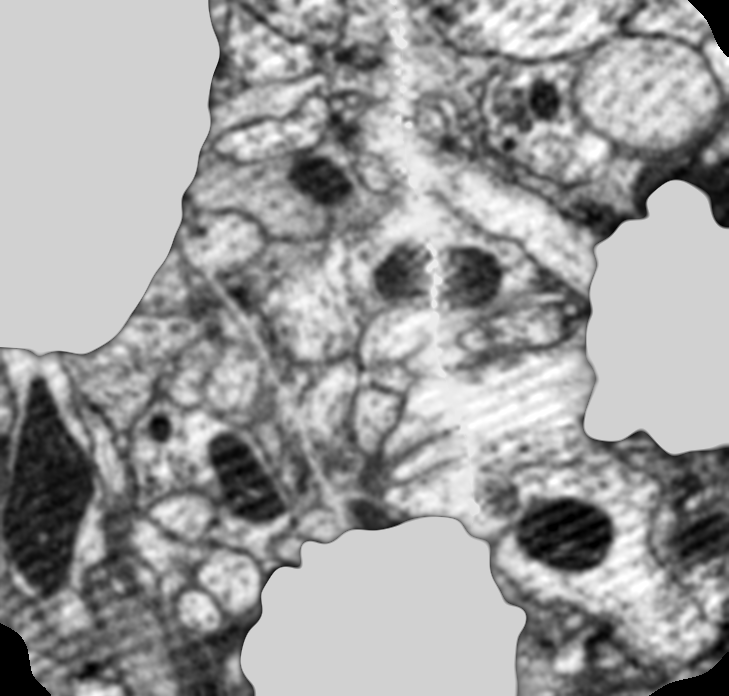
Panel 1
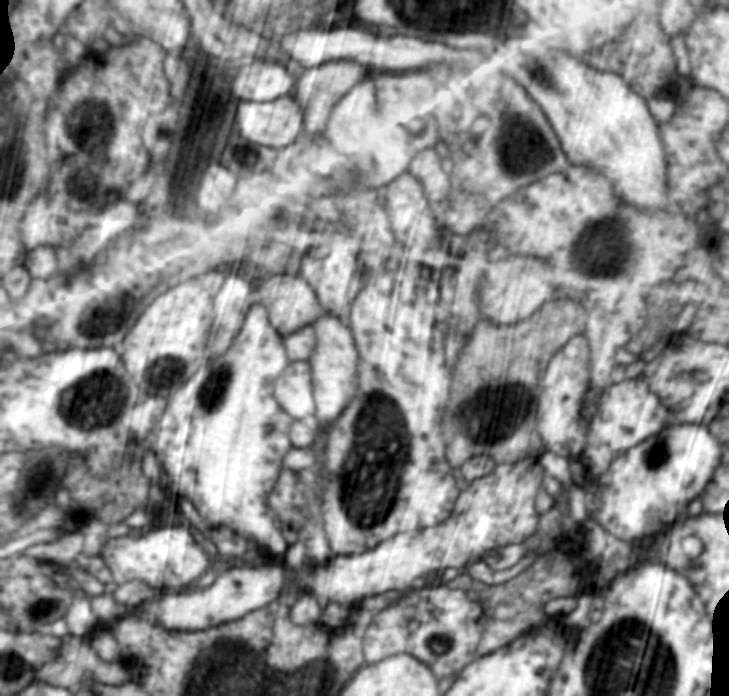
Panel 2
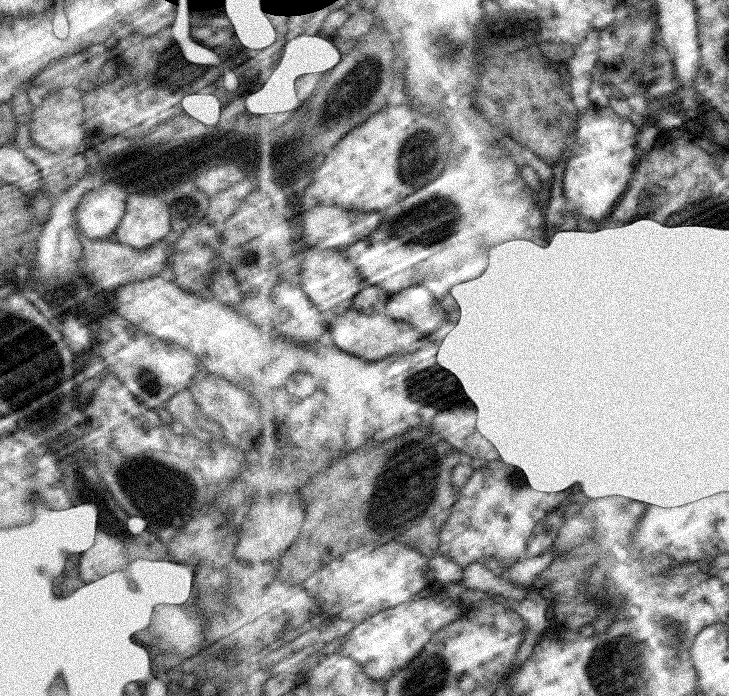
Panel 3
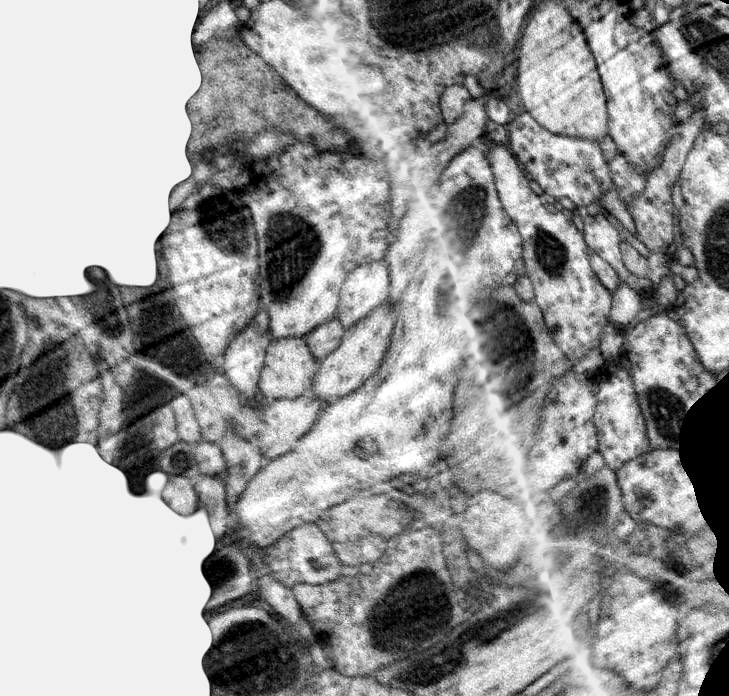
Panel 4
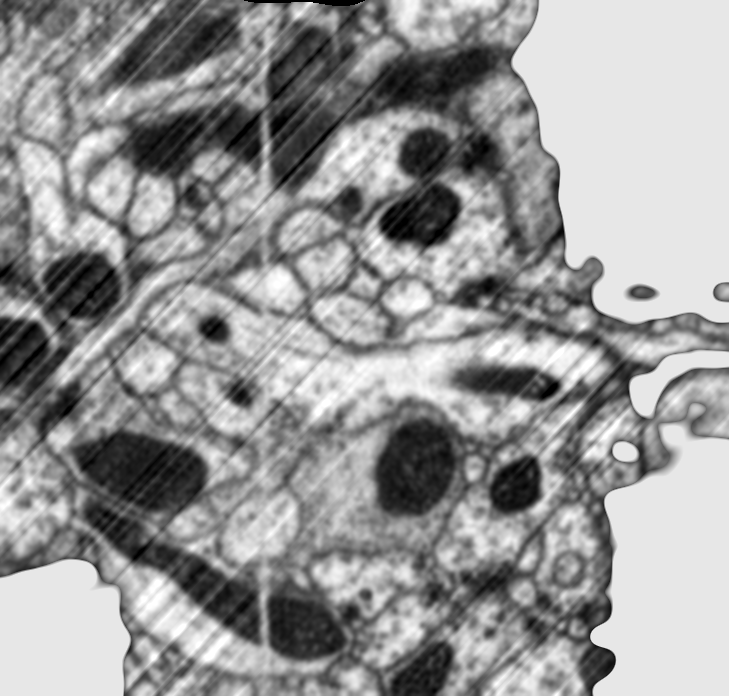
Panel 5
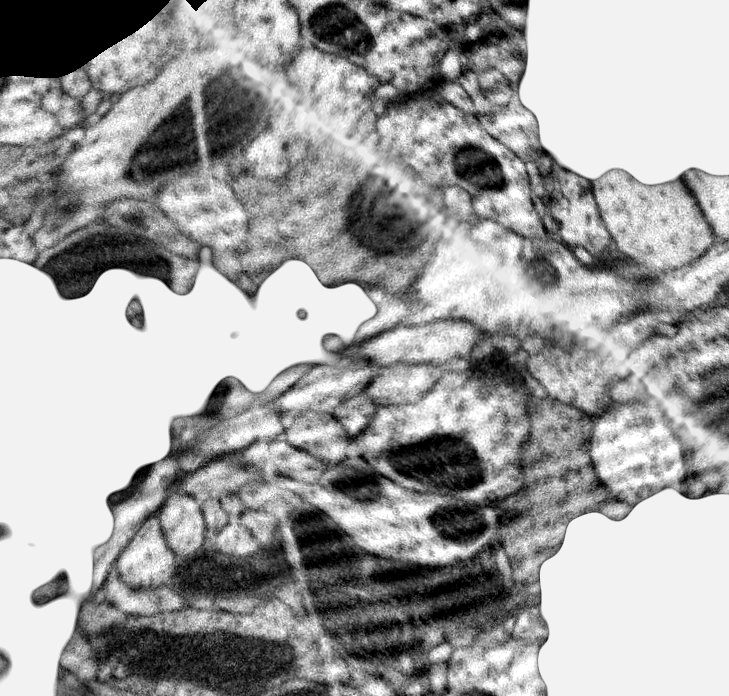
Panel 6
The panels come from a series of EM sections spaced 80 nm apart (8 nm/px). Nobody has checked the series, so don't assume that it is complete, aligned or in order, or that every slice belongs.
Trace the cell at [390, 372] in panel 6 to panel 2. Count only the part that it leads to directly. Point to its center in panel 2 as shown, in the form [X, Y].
[294, 390]

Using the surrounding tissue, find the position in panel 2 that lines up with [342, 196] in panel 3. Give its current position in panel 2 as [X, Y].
[204, 306]

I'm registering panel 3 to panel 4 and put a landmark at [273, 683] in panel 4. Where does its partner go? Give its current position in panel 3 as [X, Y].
[11, 388]

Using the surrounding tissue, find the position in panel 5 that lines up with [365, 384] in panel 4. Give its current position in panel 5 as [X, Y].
[349, 346]

